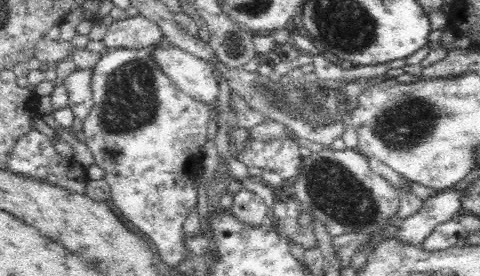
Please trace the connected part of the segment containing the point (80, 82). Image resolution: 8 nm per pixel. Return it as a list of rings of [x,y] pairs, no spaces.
[[[76,68],[62,84],[68,89],[68,108],[74,111],[75,118],[82,121],[93,107],[91,76],[91,69]]]

